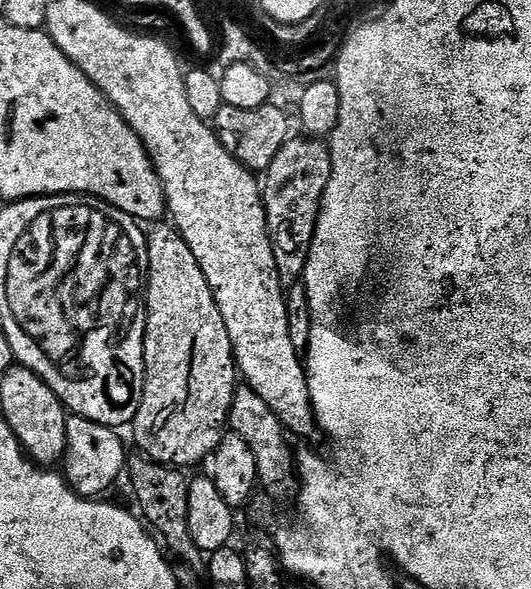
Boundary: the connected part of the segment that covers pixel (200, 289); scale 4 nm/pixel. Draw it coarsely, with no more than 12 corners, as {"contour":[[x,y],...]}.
{"contour":[[147,231],[140,452],[188,469],[229,427],[237,368],[213,289]]}

